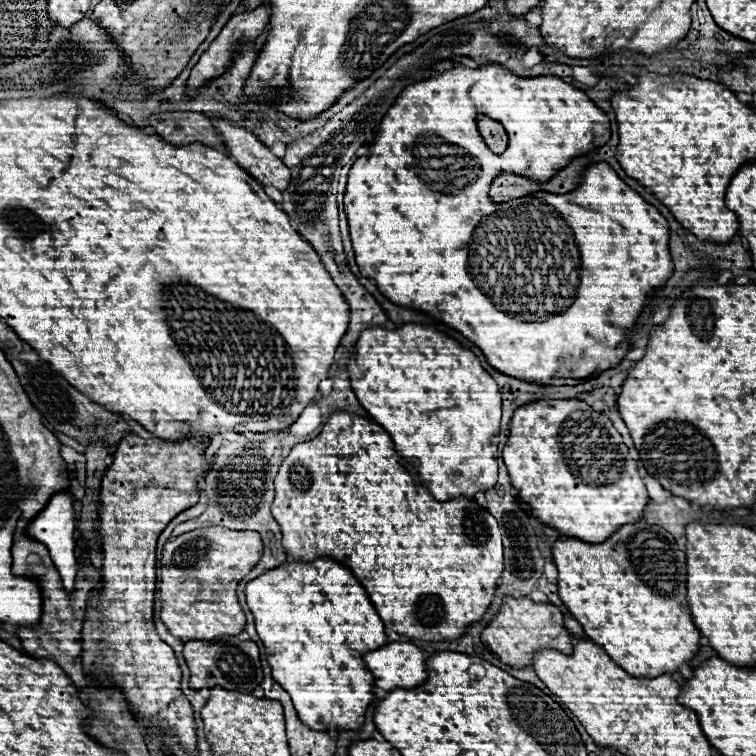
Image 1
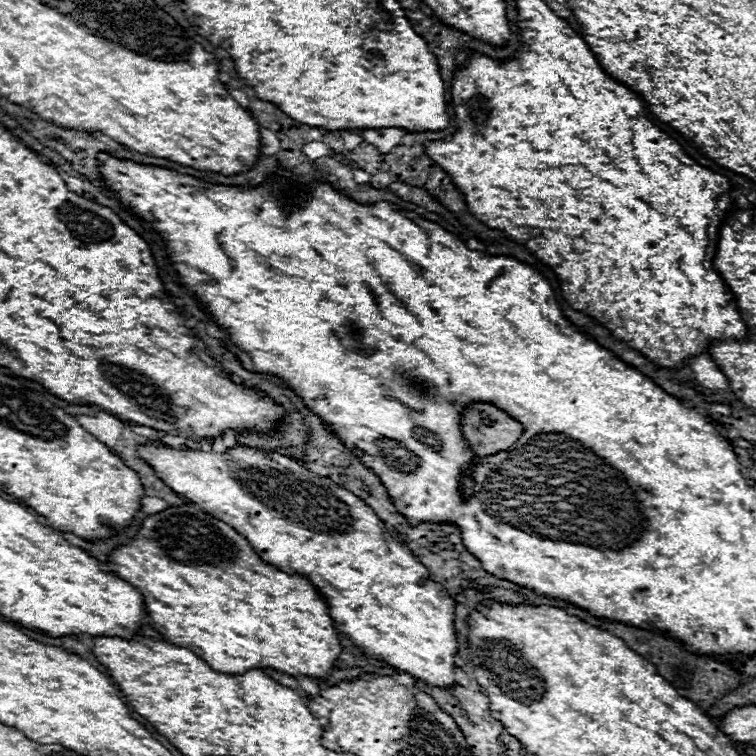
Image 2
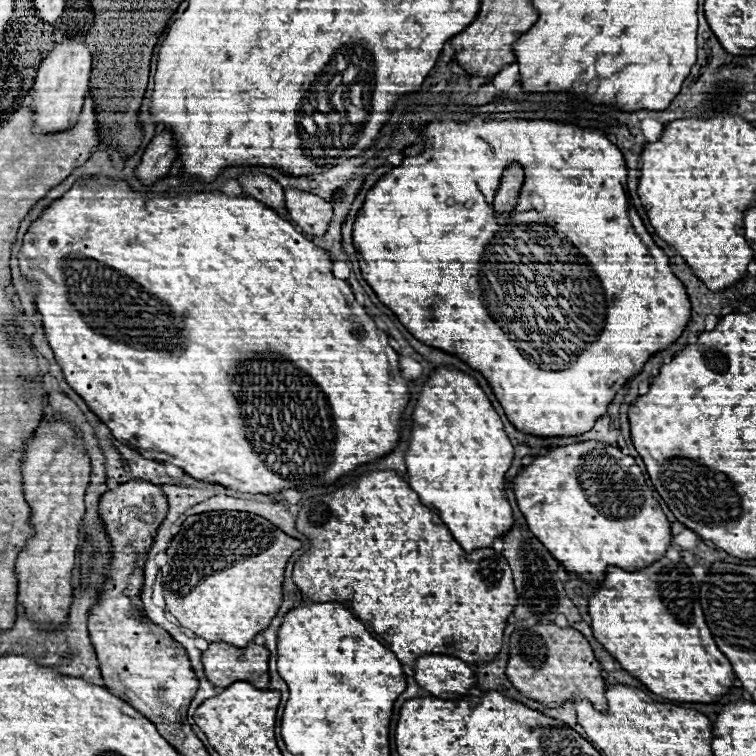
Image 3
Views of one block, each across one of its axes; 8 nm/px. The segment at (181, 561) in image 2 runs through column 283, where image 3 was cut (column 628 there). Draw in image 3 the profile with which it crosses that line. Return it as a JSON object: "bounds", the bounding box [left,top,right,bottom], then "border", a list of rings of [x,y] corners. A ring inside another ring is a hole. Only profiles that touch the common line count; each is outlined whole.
{"bounds":[588,556,734,704],"border":[[[662,556],[638,572],[624,572],[616,566],[606,568],[604,582],[588,598],[588,614],[592,618],[594,638],[650,692],[668,700],[710,704],[730,690],[734,680],[732,666],[718,650],[710,628],[706,626],[698,600],[698,582],[684,562],[672,562],[670,558]]]}

